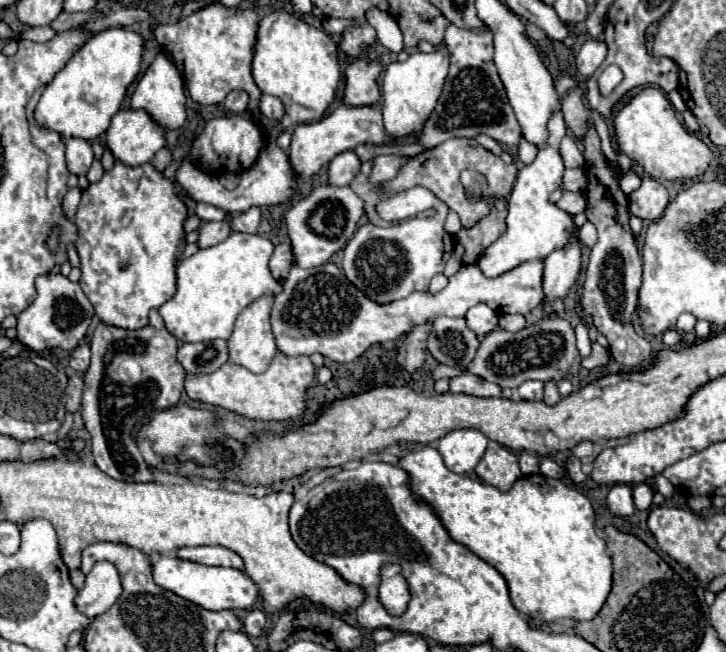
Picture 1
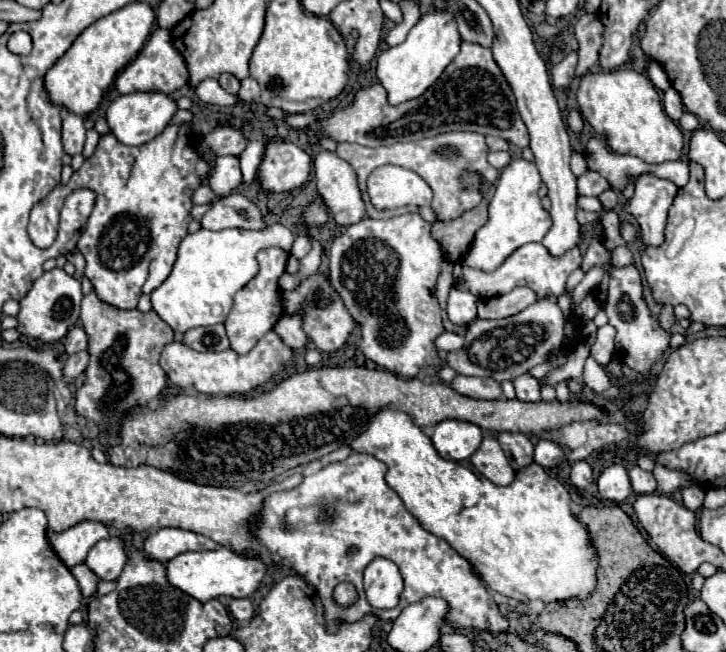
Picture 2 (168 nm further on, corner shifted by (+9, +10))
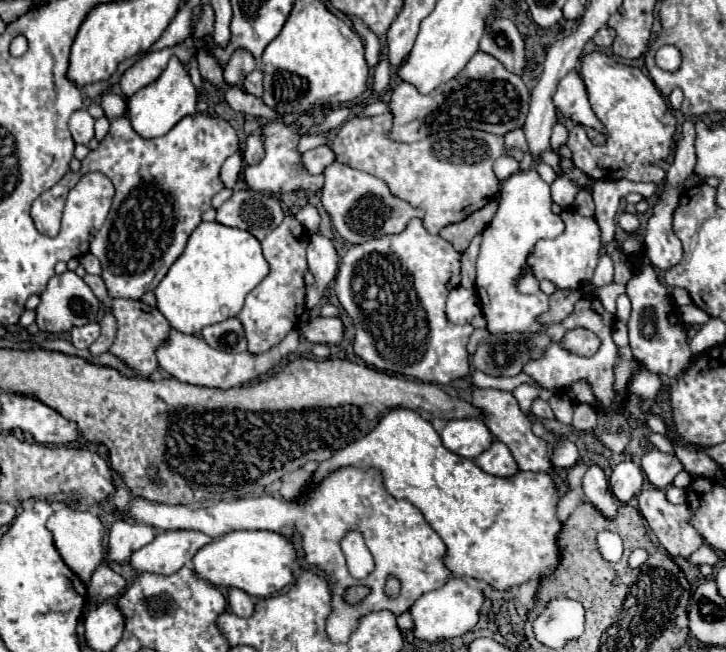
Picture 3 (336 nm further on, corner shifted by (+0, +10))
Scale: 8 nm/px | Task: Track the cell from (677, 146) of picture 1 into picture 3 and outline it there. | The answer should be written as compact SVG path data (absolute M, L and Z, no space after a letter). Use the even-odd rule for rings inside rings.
M591 52L581 60L581 78L587 86L595 116L607 128L607 144L601 152L579 152L573 162L593 180L637 180L639 168L653 166L671 154L677 120L657 86L639 68L621 64L601 52Z

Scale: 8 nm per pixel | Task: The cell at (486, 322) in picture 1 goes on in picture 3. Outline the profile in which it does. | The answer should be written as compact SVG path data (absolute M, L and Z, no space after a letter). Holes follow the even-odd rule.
M463 286L453 288L447 298L447 318L453 324L469 324L477 314L481 314L481 306L475 290L467 290Z

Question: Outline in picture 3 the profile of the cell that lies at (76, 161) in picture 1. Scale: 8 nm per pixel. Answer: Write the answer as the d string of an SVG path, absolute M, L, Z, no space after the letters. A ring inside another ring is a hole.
M77 110L69 120L69 132L75 140L75 144L89 144L93 138L93 118L87 110Z

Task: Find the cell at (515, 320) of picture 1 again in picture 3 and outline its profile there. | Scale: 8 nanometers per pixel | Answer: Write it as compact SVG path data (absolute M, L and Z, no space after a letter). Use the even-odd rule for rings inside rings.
M523 276L523 280L517 284L517 290L521 294L537 294L539 288L539 280L535 276Z

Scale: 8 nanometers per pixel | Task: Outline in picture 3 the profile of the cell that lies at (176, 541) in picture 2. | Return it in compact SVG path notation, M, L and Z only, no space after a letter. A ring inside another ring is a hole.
M167 530L155 536L153 542L131 554L129 564L137 572L155 572L155 574L173 574L185 566L199 548L209 544L213 538L203 532L185 532L185 530Z

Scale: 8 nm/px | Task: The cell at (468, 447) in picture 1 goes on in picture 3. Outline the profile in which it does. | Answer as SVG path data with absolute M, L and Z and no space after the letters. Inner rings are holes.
M451 420L441 432L441 440L447 450L463 456L463 458L477 458L481 452L489 448L493 436L483 420Z

